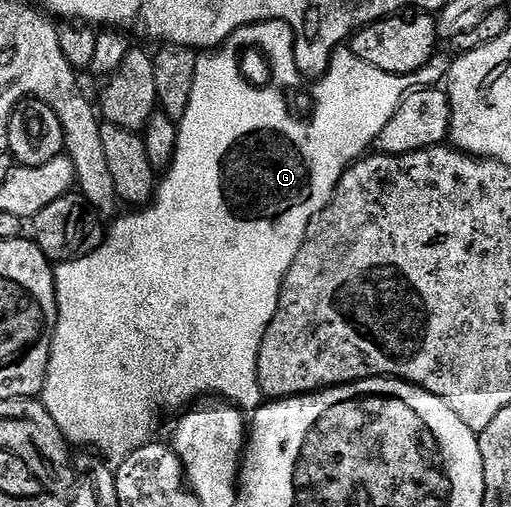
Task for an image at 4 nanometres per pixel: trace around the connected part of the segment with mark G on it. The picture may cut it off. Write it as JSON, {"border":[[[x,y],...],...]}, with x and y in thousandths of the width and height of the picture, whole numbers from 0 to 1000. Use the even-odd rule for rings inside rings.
{"border":[[[505,43],[481,51],[456,63],[456,71],[448,71],[419,103],[399,105],[391,112],[386,150],[378,150],[378,189],[370,189],[370,213],[362,229],[346,241],[350,274],[342,314],[317,345],[299,396],[262,418],[249,418],[256,422],[235,420],[223,432],[227,438],[211,450],[202,479],[188,493],[172,491],[155,507],[141,509],[137,517],[119,517],[106,527],[115,621],[80,791],[94,807],[96,821],[112,828],[112,844],[119,844],[133,874],[149,882],[162,880],[155,884],[176,884],[211,913],[231,915],[243,911],[260,892],[268,892],[268,884],[297,870],[301,856],[295,854],[311,832],[311,815],[317,809],[350,813],[372,803],[384,789],[397,789],[407,781],[427,781],[477,813],[497,813],[517,799],[511,757],[503,750],[503,702],[511,671],[534,623],[546,611],[546,578],[554,554],[589,481],[601,469],[605,442],[646,402],[671,341],[732,290],[746,252],[753,252],[753,245],[769,237],[791,193],[806,178],[851,174],[873,156],[885,116],[869,107],[853,105],[851,112],[840,118],[840,126],[824,132],[814,146],[771,146],[746,142],[746,134],[730,134],[730,126],[701,114],[683,95],[654,99],[644,134],[632,144],[630,154],[611,168],[616,172],[609,178],[609,193],[616,203],[609,209],[609,233],[597,235],[595,241],[577,227],[577,217],[569,211],[568,185],[583,174],[585,162],[589,164],[589,148],[577,124],[577,67],[566,55],[566,47]],[[515,107],[523,112],[523,138],[530,148],[524,150],[517,170],[505,170],[499,164],[499,138],[513,134]]]}

